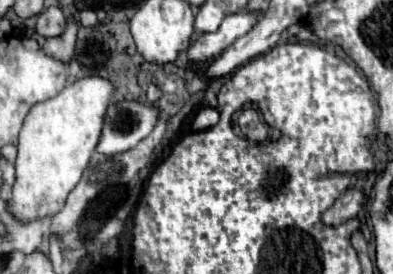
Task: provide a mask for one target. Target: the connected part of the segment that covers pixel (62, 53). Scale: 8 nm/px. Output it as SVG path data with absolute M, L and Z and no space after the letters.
M68 21L68 27L66 27L64 35L54 37L54 39L46 39L46 43L42 45L44 53L58 59L58 61L62 61L62 63L70 63L70 59L74 57L76 31L78 31L76 21Z

